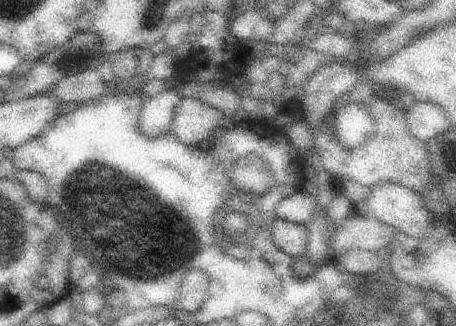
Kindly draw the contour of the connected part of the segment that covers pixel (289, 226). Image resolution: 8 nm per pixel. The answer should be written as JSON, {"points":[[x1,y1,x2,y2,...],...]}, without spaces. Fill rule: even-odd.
{"points":[[277,218,271,226,271,238,279,250,283,250,287,256,291,256,295,260,307,252,309,230,307,230,307,226]]}

